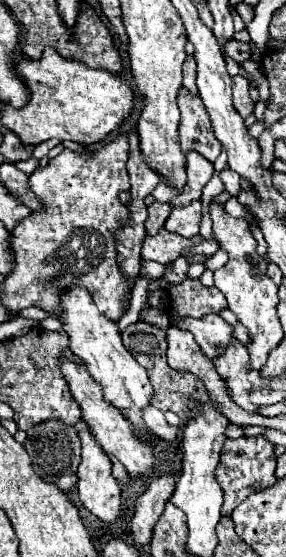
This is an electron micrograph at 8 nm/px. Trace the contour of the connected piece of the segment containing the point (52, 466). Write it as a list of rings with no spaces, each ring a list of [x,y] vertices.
[[[48,419],[44,423],[38,423],[36,427],[26,431],[26,451],[30,455],[34,471],[44,479],[54,485],[58,485],[62,491],[68,491],[76,485],[76,469],[80,463],[80,437],[74,427],[64,427],[58,419]]]

